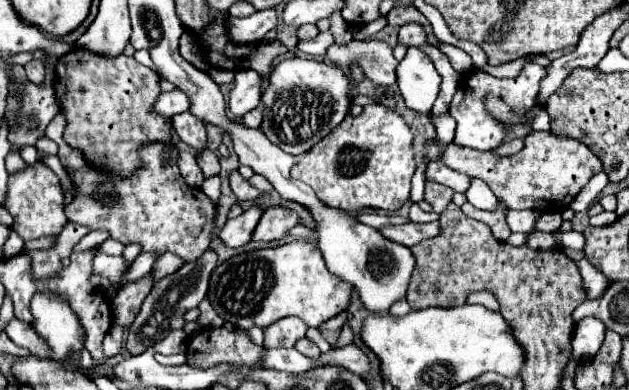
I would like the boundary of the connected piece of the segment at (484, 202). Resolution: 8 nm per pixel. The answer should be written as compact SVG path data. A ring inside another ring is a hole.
M471 179L471 187L467 189L467 201L479 209L491 211L491 189L481 179Z

